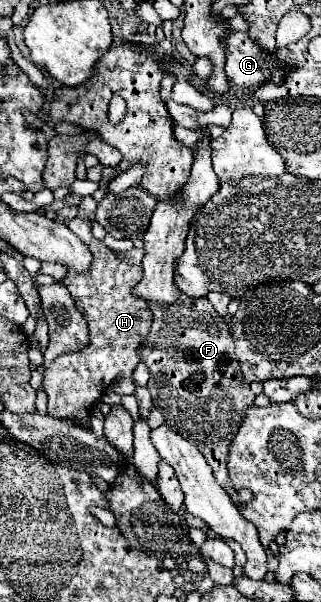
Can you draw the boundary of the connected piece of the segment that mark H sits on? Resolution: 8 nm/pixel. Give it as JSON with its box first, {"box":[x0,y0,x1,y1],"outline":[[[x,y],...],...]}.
{"box":[44,217,152,429],"outline":[[[74,217],[66,221],[66,227],[76,233],[78,239],[82,239],[94,255],[92,269],[88,273],[80,273],[80,277],[76,277],[76,273],[68,269],[68,275],[64,279],[64,285],[74,297],[76,307],[88,321],[90,343],[84,349],[60,355],[46,365],[44,391],[48,395],[50,417],[80,421],[80,425],[88,429],[90,409],[96,405],[96,401],[100,401],[106,391],[106,385],[122,377],[132,377],[136,365],[140,363],[140,339],[148,335],[148,329],[152,325],[152,313],[146,301],[140,301],[130,293],[130,289],[140,281],[140,267],[122,263],[102,241],[92,237],[90,219]]]}

